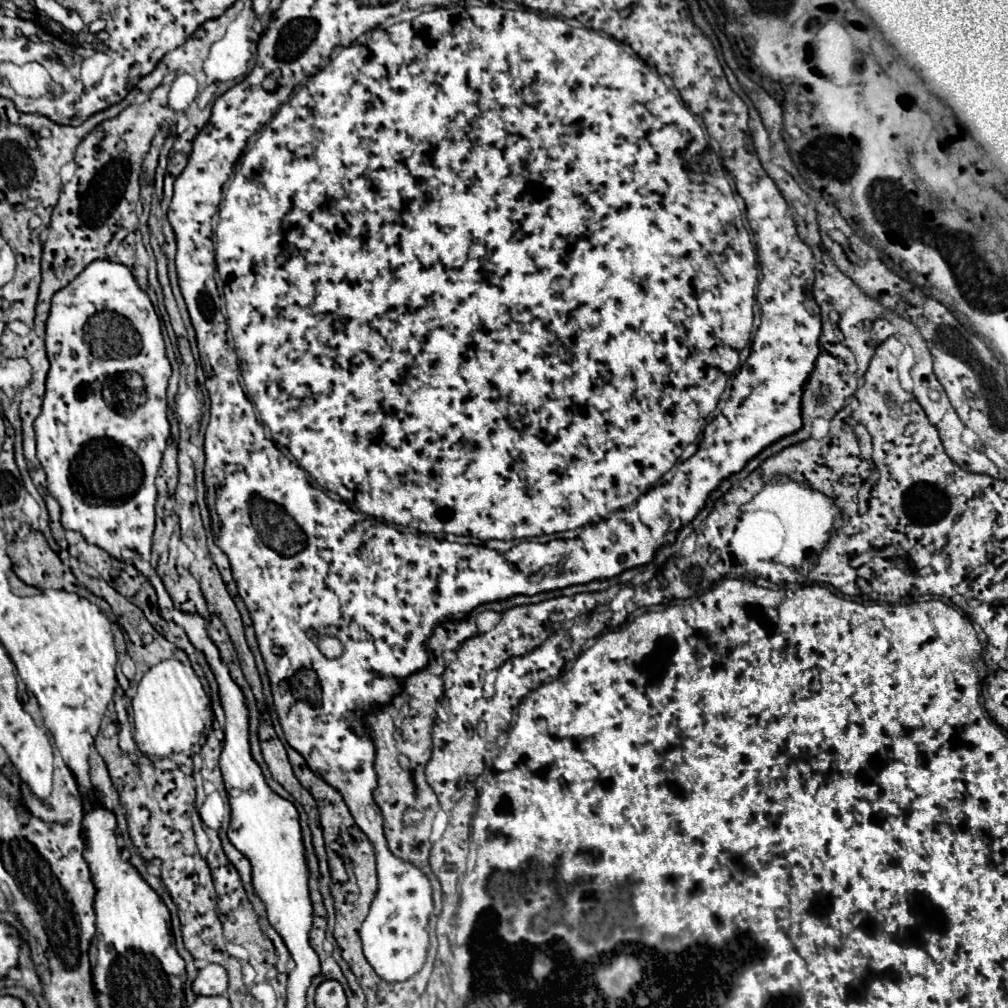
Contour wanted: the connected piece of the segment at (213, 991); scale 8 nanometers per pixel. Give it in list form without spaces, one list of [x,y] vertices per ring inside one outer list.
[[[207,964],[193,980],[193,992],[201,996],[217,996],[227,992],[227,972],[219,964]]]

